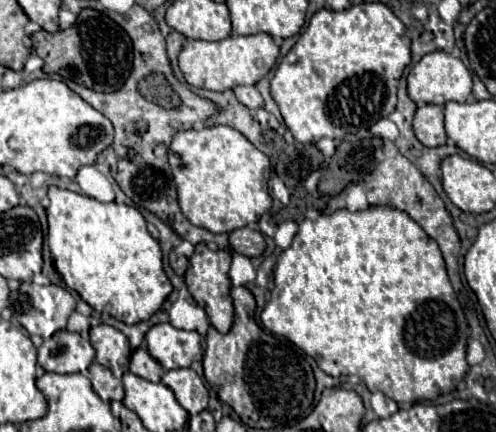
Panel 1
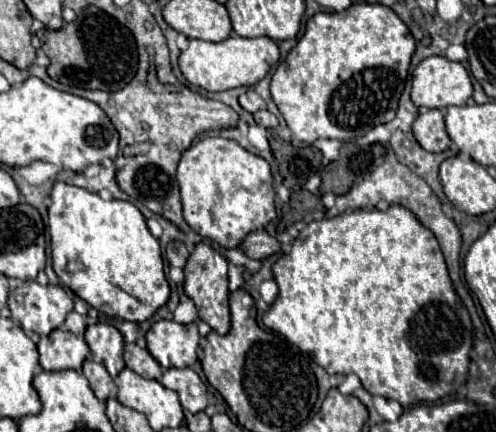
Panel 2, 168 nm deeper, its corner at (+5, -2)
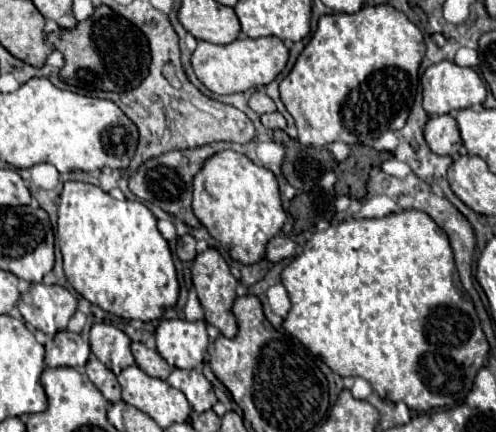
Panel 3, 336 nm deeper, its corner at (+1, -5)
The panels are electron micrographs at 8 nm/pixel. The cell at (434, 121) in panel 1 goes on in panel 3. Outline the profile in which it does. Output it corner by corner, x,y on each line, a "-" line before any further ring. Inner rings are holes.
449,114
431,116
425,124
423,134
425,134
427,146
439,156
453,156
461,148
461,136
459,136
457,122

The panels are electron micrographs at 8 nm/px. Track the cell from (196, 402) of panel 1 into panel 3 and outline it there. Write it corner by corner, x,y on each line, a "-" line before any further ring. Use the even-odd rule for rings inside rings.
175,368
171,372
171,376
167,378
167,382
187,396
187,400
195,412
207,412
217,402
209,380
201,372

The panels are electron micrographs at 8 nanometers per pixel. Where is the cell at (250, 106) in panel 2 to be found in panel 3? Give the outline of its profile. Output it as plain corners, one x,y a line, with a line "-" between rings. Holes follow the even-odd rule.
255,90
253,96
249,98
249,106
251,110
255,110
257,114
265,114
265,112
275,112
275,104
273,100
263,92
263,90

